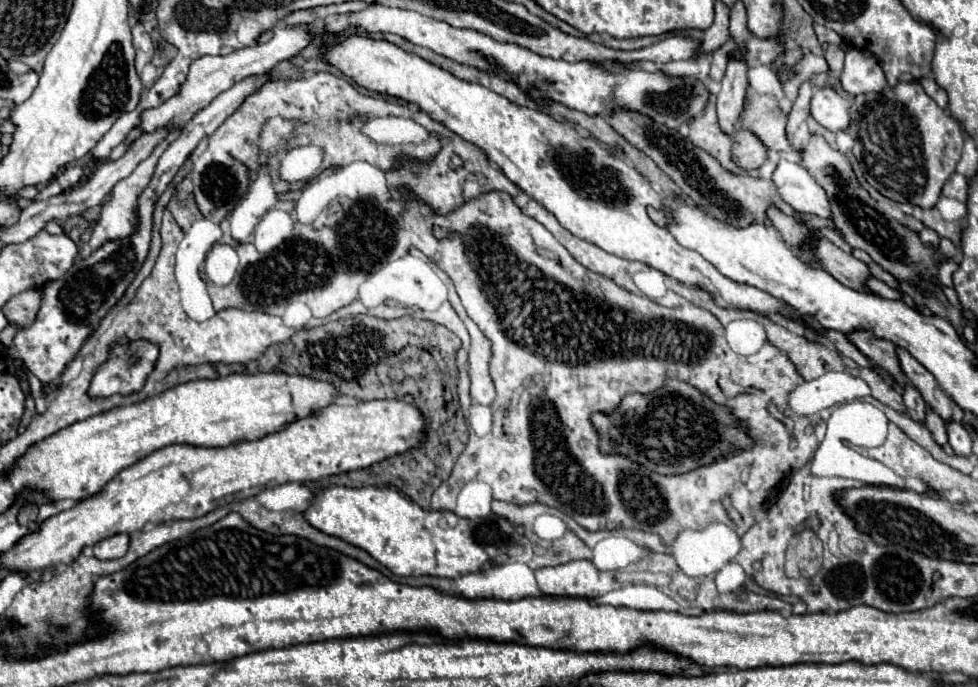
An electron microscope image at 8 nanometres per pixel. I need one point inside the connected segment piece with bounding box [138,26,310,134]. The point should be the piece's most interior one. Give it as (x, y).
(210, 75)

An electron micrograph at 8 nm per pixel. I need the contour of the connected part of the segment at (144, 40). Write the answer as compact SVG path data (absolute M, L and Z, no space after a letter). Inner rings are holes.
M140 22L132 24L132 38L134 38L134 48L136 48L136 70L142 76L142 70L148 62L152 62L154 54L154 44L150 40L150 34L144 30Z

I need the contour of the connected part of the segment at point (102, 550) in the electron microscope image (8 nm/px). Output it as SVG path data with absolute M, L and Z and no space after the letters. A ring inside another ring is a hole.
M116 534L112 538L106 538L94 544L92 552L100 560L114 560L114 558L122 558L128 552L128 546L130 546L128 534Z

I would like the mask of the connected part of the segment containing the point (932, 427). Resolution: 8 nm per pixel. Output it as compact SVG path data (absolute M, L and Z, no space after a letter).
M926 406L926 428L932 432L934 440L944 446L948 442L946 438L946 428L944 428L944 420L940 420L940 416L936 416L936 412L932 412L932 408Z

